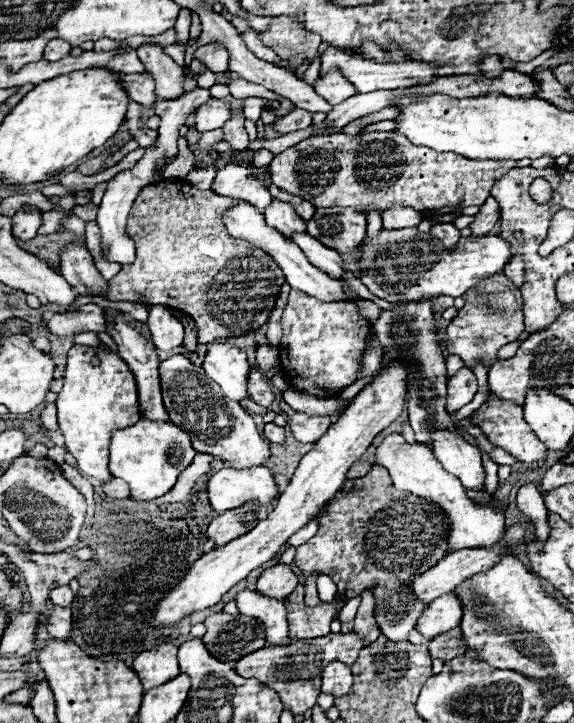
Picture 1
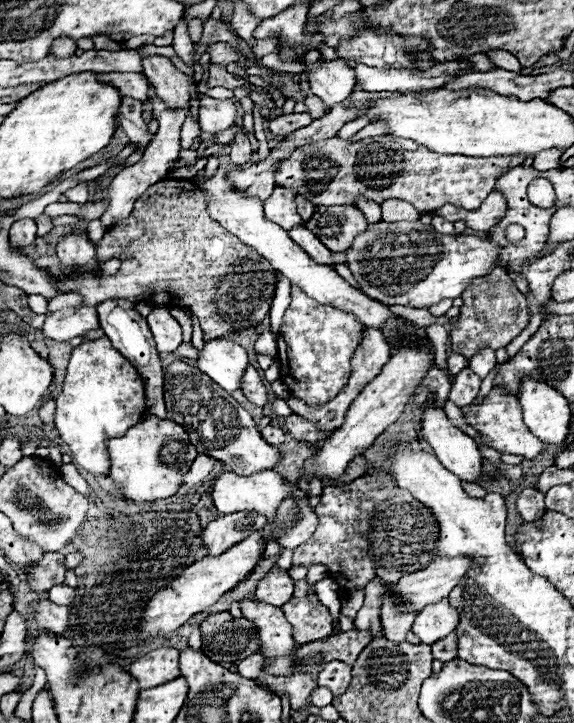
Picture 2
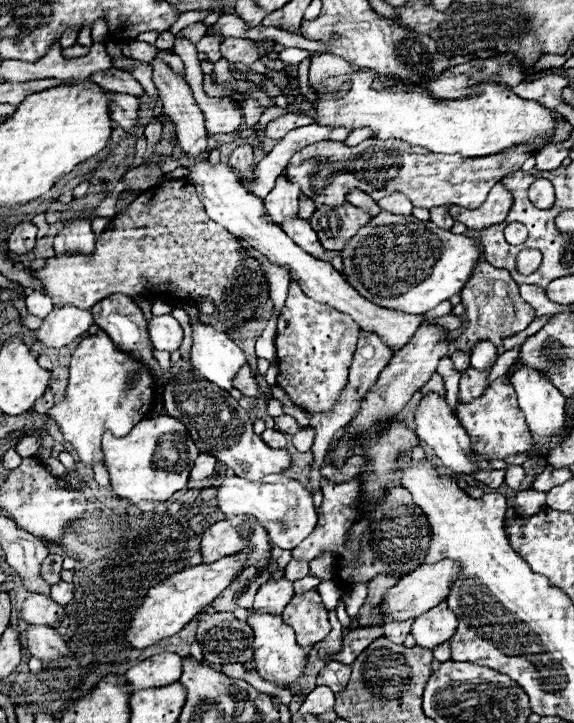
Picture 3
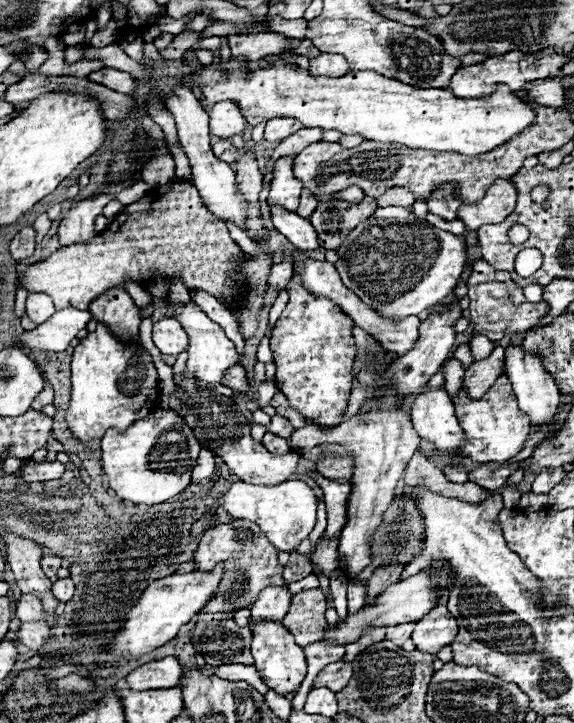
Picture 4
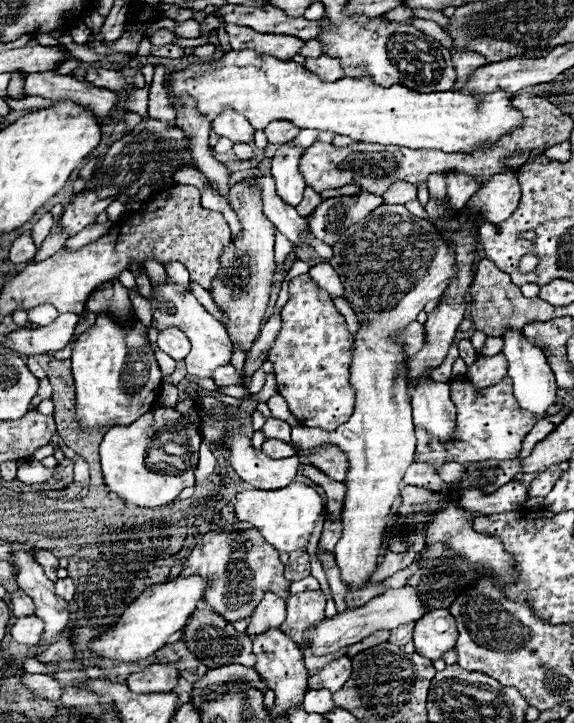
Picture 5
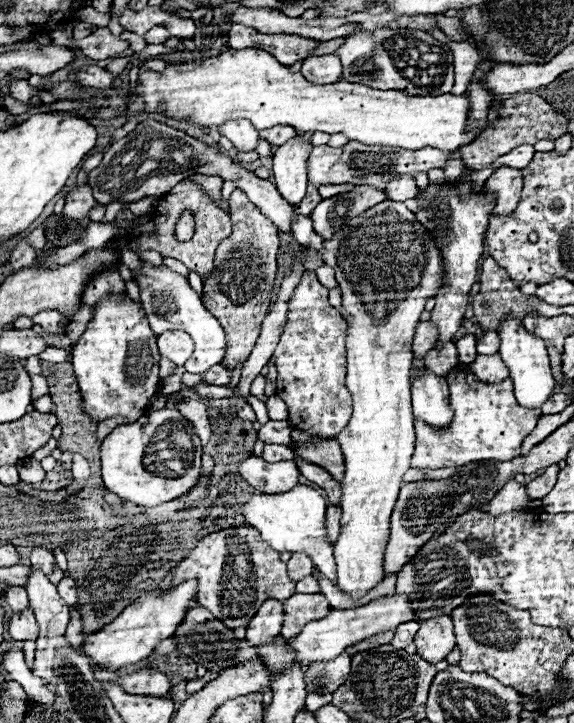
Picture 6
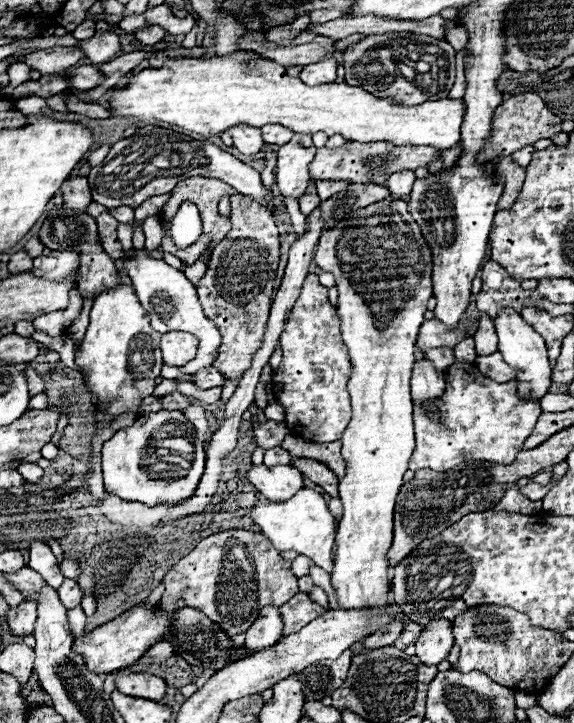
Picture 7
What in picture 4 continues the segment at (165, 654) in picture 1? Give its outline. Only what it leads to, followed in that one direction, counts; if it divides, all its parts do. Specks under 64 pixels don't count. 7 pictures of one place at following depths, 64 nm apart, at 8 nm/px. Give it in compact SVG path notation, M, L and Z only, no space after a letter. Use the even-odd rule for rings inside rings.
M168 656L156 662L148 662L140 668L136 668L134 672L130 672L126 676L128 688L130 690L164 690L164 688L172 688L178 684L182 676L182 666L178 664L176 658Z

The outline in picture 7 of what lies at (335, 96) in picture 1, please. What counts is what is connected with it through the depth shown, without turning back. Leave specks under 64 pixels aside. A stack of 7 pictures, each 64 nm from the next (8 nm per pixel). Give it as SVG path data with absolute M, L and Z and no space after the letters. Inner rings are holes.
M328 58L328 60L322 60L322 62L316 62L316 64L308 64L304 66L304 70L300 72L300 80L308 86L318 86L318 84L330 84L336 80L338 76L338 64L336 60Z

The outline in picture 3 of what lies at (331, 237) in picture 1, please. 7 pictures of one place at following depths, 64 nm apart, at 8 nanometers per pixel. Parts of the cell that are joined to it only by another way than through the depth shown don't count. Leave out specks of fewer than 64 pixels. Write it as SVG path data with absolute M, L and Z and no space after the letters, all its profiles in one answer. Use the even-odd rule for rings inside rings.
M352 204L342 206L318 206L310 218L312 228L318 234L318 240L326 250L342 250L344 244L368 224L370 214Z

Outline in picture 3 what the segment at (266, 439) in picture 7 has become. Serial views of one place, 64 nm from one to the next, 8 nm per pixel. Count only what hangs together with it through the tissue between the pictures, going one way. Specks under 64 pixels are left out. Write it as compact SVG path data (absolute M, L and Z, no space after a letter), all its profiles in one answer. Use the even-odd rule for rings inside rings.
M282 414L282 416L274 418L274 430L282 432L282 434L296 434L300 428L296 426L296 420L292 416Z

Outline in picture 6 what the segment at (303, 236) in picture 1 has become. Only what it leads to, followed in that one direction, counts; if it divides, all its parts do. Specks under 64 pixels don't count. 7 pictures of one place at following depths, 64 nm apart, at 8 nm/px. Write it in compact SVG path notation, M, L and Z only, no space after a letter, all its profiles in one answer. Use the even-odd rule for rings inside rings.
M152 118L140 122L134 132L130 132L126 138L114 142L106 150L104 160L100 162L100 166L94 168L88 174L88 184L92 186L92 192L94 192L94 198L98 200L98 204L104 204L104 206L108 206L112 202L130 204L130 202L138 202L138 200L142 200L146 196L164 196L182 178L188 178L192 174L220 176L222 180L234 182L234 186L238 190L246 192L248 198L264 214L268 214L268 218L282 232L290 232L290 222L292 222L292 216L294 216L294 208L276 192L276 186L272 182L262 180L254 172L242 168L238 162L234 162L230 156L226 156L218 148L208 146L208 144L188 136L186 132L174 130L174 128L170 128L170 126L162 124L162 122L156 122ZM146 162L156 162L156 170L148 172L146 176L134 176L134 172L138 172L138 168L144 170ZM108 166L110 166L110 170L106 170ZM136 182L138 182L138 186L134 186ZM140 182L144 182L144 186L140 186Z

